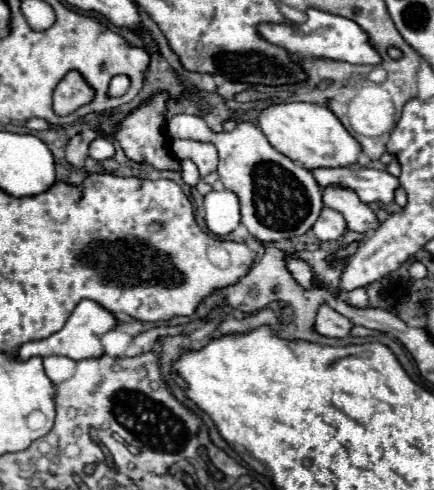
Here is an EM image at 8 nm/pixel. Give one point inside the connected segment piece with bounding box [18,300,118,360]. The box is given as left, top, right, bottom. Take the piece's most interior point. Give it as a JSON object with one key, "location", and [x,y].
{"location":[80,338]}

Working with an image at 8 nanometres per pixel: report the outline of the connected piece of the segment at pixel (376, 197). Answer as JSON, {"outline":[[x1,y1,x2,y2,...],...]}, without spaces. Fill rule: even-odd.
{"outline":[[318,168,312,170,320,188,328,184,338,184,344,188,352,188,364,204,390,204,394,202,394,192,400,186,400,180,386,170,372,168]]}

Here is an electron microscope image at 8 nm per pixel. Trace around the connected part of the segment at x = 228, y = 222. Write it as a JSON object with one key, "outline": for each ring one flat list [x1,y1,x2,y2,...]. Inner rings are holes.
{"outline":[[230,190,216,192,204,196,204,210,206,210,206,226,216,236,230,234,240,224,240,208,238,198]]}

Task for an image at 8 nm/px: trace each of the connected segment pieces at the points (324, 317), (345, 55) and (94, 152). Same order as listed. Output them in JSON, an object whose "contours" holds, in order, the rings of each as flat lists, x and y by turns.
{"contours":[[[322,304,318,308,316,314,316,324,314,324,316,332,320,332,322,336,330,336,330,338,342,338,350,334,352,322,348,318,344,318,342,314,334,312,332,308,328,308,326,304]],[[308,8,308,18,302,24,258,24,260,36,264,40,284,48,292,56,312,56,312,58,326,58,326,60,342,60,350,64,378,64,380,56,378,52,368,44,368,36,362,32,362,28,342,16,334,16,322,10]],[[96,138,92,144,90,144,90,158,98,160,98,162,104,162,104,160,110,160,114,158,116,150,114,150,114,144,106,138]]]}

